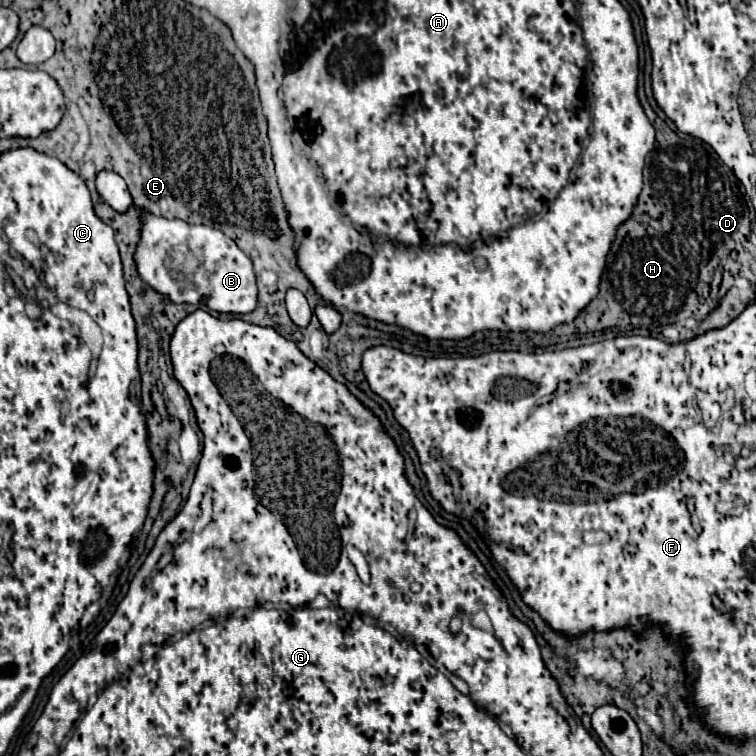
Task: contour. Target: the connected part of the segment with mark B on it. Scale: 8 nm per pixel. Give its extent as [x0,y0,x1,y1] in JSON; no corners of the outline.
[135,212,257,314]

